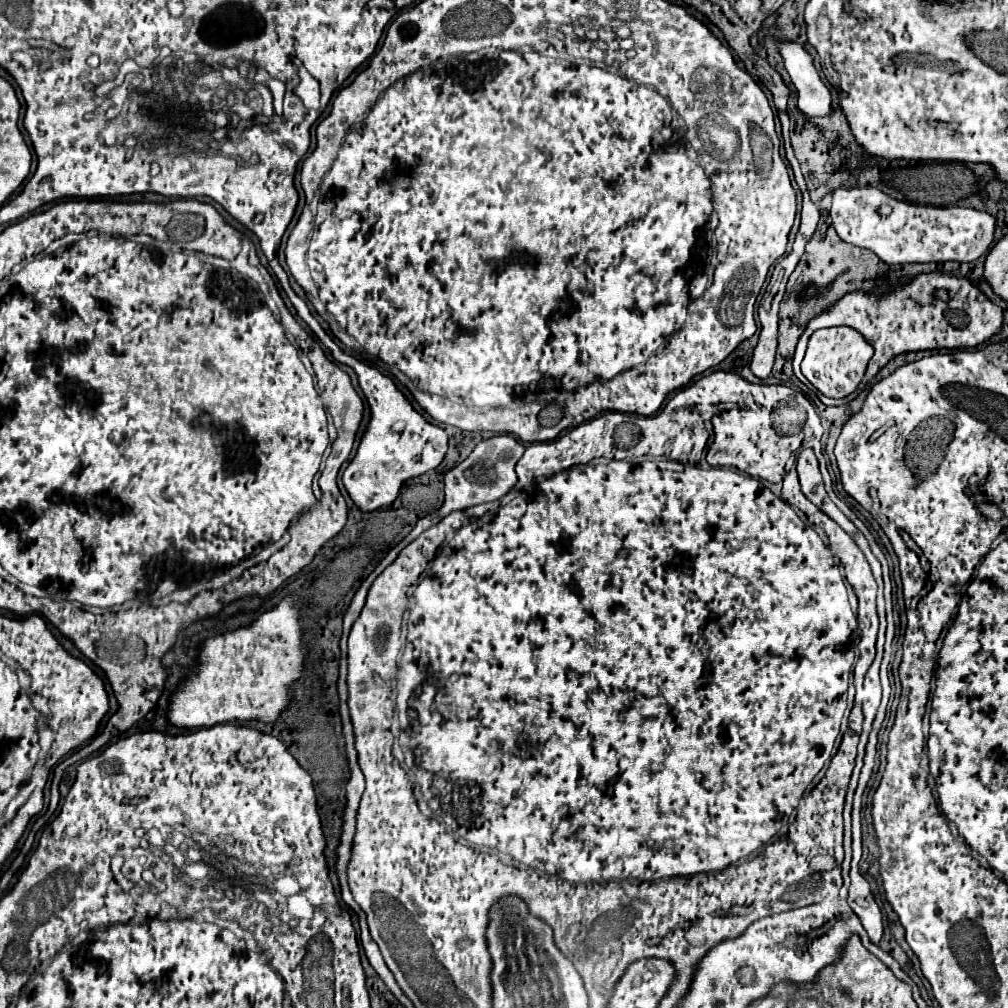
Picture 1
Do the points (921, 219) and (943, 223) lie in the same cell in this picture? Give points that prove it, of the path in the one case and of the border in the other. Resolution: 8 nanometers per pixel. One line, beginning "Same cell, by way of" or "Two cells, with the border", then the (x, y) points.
Same cell, by way of (934, 212)

